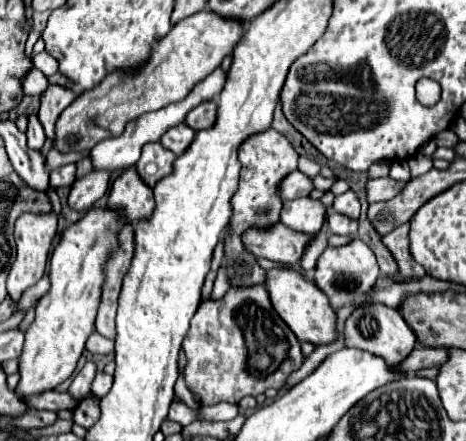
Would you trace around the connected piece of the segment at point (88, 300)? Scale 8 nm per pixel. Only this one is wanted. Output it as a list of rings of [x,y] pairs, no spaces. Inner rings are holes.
[[[105,205],[105,207],[93,207],[91,211],[87,211],[87,215],[83,219],[79,219],[77,223],[73,223],[71,227],[67,227],[63,231],[63,235],[51,255],[51,269],[49,269],[51,289],[39,299],[39,303],[35,307],[35,321],[31,323],[31,327],[25,333],[25,347],[19,357],[21,381],[15,389],[15,393],[21,399],[25,395],[43,393],[45,389],[55,389],[59,383],[63,383],[75,371],[77,359],[81,357],[81,353],[85,349],[85,341],[95,331],[95,313],[99,311],[99,301],[101,301],[101,293],[103,293],[103,285],[105,285],[105,265],[107,265],[109,257],[113,257],[115,249],[119,249],[119,229],[123,229],[125,225],[127,225],[127,221],[119,223],[119,213],[111,211]]]

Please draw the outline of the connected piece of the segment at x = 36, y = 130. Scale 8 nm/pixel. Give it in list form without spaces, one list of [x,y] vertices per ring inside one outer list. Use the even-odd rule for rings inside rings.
[[[27,115],[29,117],[29,137],[27,137],[27,145],[35,151],[41,149],[41,145],[45,143],[45,131],[41,127],[41,121],[37,119],[37,115]]]

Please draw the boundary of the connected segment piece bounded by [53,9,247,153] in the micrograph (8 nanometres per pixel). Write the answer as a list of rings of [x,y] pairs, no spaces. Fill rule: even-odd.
[[[203,9],[171,27],[171,31],[155,41],[151,47],[151,59],[136,71],[114,71],[103,81],[81,93],[59,117],[55,129],[53,149],[61,153],[91,151],[99,141],[117,137],[125,125],[143,113],[159,111],[169,103],[181,101],[203,77],[221,65],[221,61],[233,53],[237,41],[245,35],[245,25],[233,17],[219,17],[211,9]]]

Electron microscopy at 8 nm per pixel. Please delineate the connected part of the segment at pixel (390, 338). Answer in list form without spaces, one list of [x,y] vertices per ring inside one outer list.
[[[369,305],[365,309],[357,309],[345,323],[345,345],[357,347],[363,351],[369,351],[377,357],[383,357],[389,365],[401,363],[415,347],[415,333],[405,323],[401,313],[397,309],[391,309],[387,305]]]

